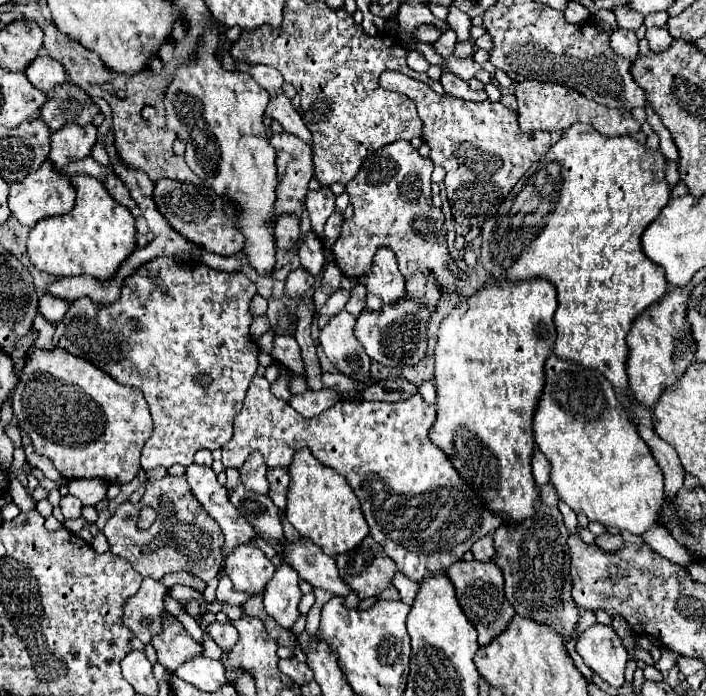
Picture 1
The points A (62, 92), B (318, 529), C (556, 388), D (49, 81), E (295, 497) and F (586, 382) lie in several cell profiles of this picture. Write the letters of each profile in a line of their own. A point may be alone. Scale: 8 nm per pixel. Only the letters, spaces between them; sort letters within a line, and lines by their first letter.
A
B E
C F
D

